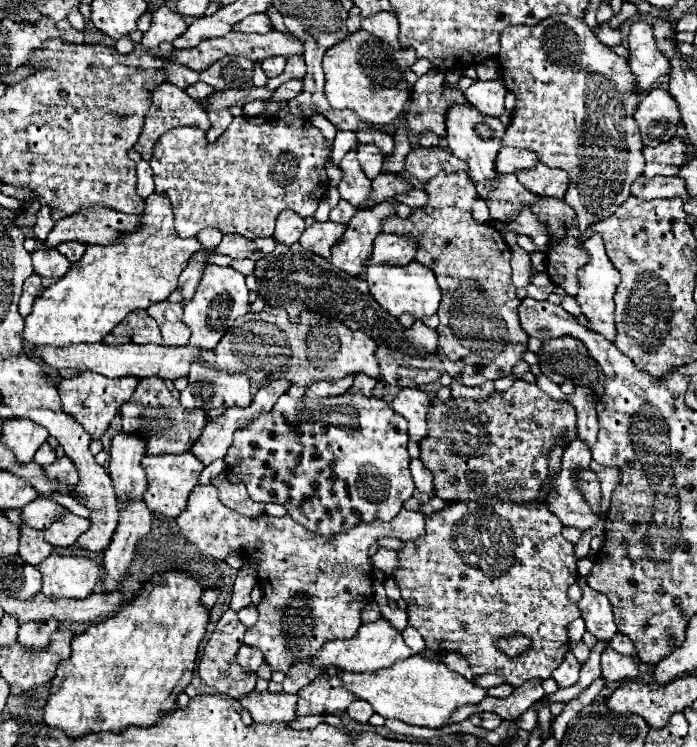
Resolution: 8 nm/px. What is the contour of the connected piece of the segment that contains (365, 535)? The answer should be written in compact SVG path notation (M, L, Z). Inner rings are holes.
M196 486L188 498L186 510L176 518L180 532L186 536L188 542L196 544L200 552L210 554L216 560L226 560L230 554L238 554L244 560L250 560L256 564L256 576L258 586L264 592L262 602L258 608L258 622L246 630L244 644L260 650L264 654L266 664L272 670L288 672L294 662L312 660L316 652L324 646L328 640L336 638L354 638L358 634L358 628L362 626L362 610L364 606L374 600L372 590L372 562L370 562L369 548L377 543L379 538L394 536L402 542L416 540L426 534L424 530L424 514L422 512L410 512L402 510L396 518L390 522L368 522L358 526L356 530L348 530L344 534L338 534L334 540L324 540L308 530L304 526L296 524L288 514L282 518L272 518L268 514L260 514L254 518L236 514L228 506L224 506L218 498L216 486Z

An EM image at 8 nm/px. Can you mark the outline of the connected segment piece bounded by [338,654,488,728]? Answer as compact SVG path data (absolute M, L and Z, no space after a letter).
M420 654L410 656L408 660L396 662L394 666L380 670L380 672L364 672L364 674L348 674L338 672L344 686L358 694L358 698L370 702L374 706L374 712L378 712L384 718L396 718L412 726L426 726L426 728L442 728L450 722L452 714L460 706L472 706L480 704L488 692L472 682L468 682L464 676L452 672L446 668L440 660L428 660Z

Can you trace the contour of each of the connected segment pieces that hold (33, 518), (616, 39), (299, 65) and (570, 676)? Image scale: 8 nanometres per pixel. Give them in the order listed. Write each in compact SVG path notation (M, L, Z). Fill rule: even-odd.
M36 498L34 502L22 508L22 524L34 530L44 530L44 526L50 526L62 514L62 510L64 508L54 500Z
M604 22L604 24L598 24L596 26L596 38L606 44L606 46L618 46L622 44L622 30L620 28L612 28L610 22Z
M294 54L292 58L288 58L284 72L278 74L276 78L270 78L268 84L266 84L266 88L268 88L270 92L274 92L280 84L284 84L284 82L288 82L288 80L302 80L304 74L306 74L304 58L302 58L302 54Z
M568 652L562 660L562 664L552 672L552 678L556 680L556 684L560 688L564 686L574 686L578 682L578 674L580 674L580 664L578 660L574 658L572 652Z

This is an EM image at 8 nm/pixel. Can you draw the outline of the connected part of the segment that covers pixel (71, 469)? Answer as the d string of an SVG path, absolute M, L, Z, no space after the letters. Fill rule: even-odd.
M64 456L60 460L56 460L52 466L44 468L44 474L50 482L60 484L60 486L74 486L78 482L78 474L76 474L76 466L72 466L72 462Z

